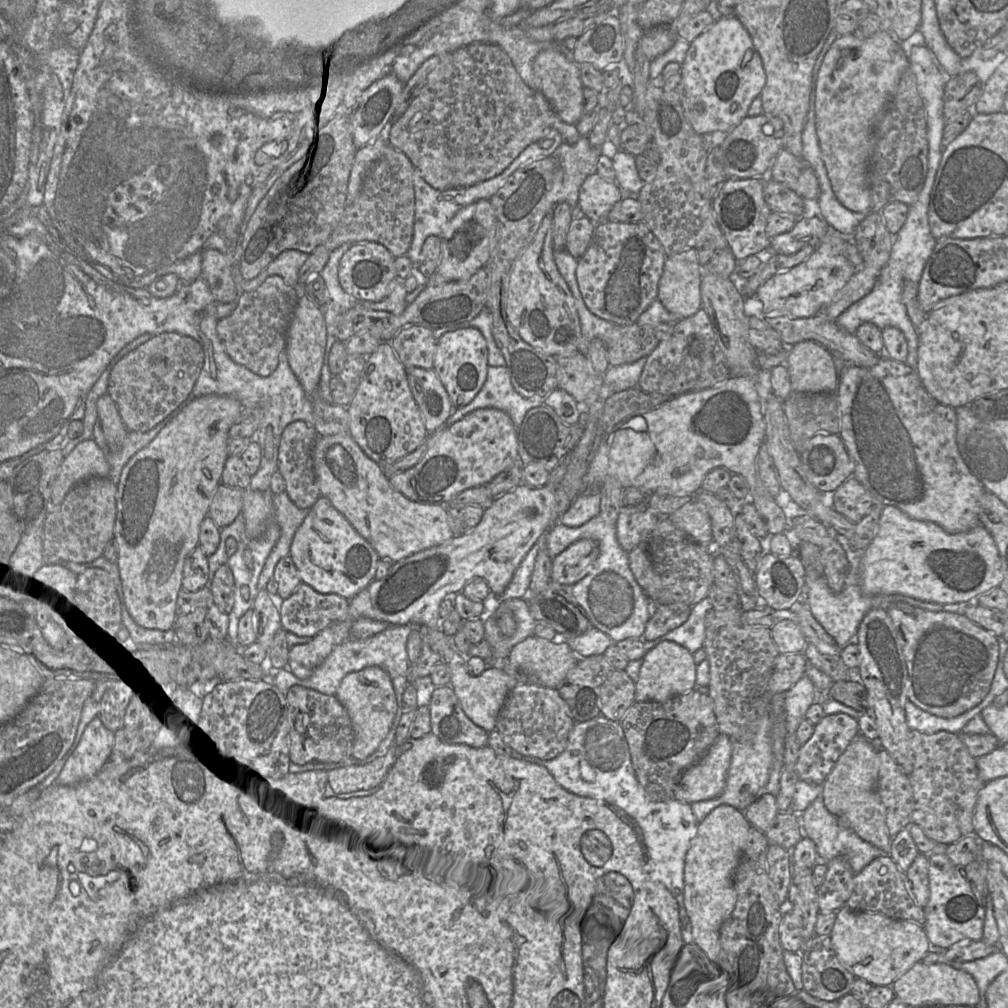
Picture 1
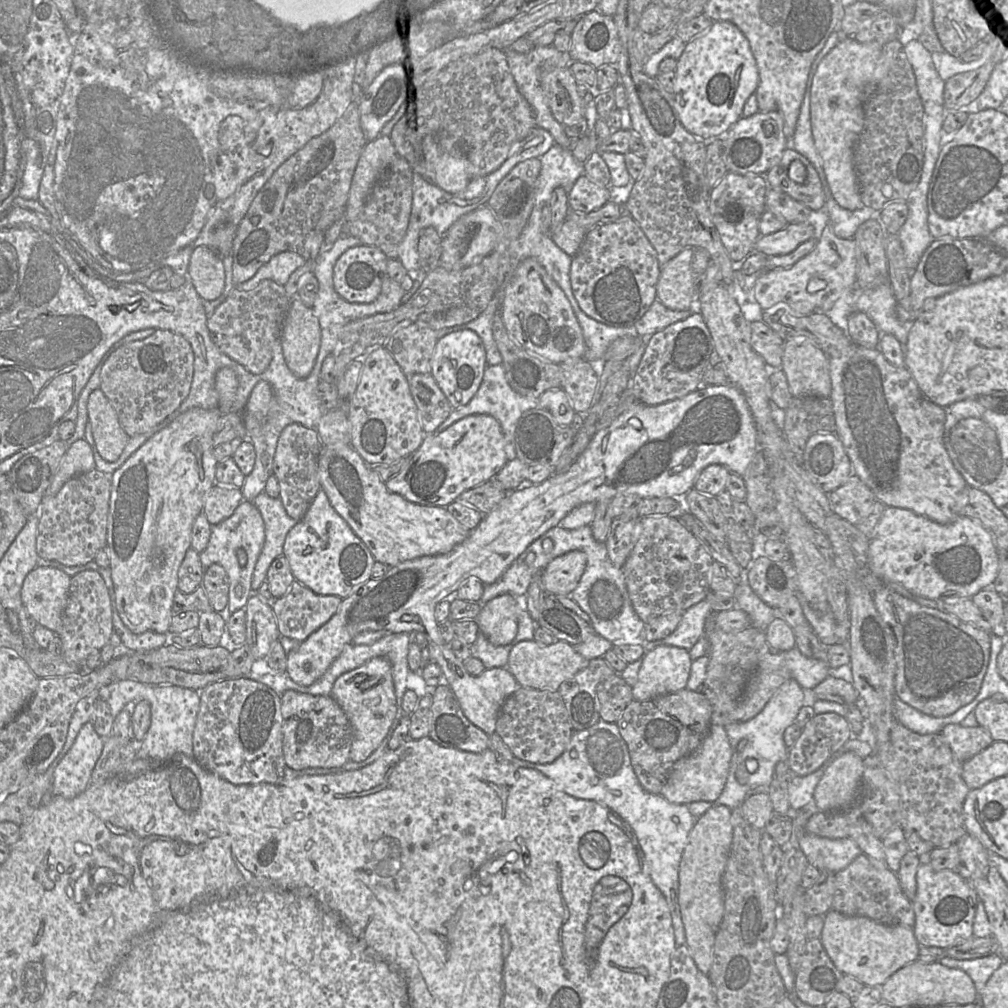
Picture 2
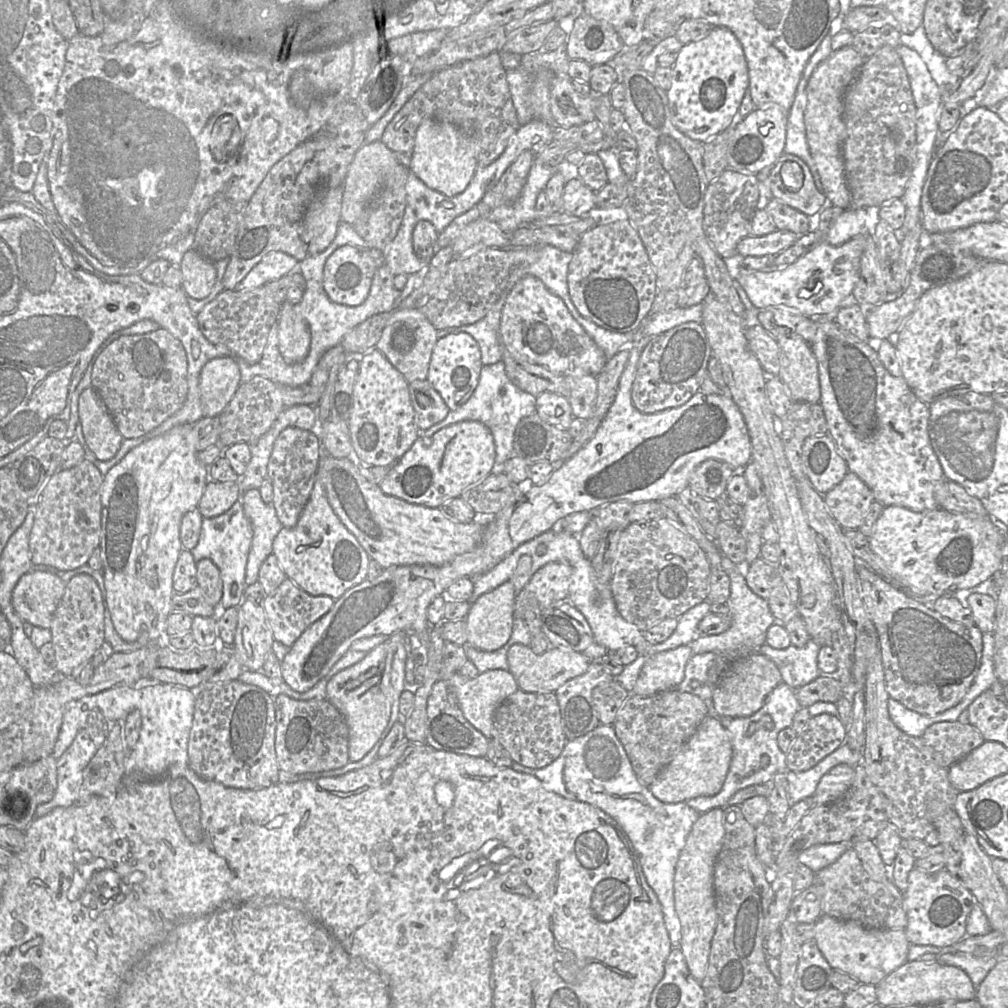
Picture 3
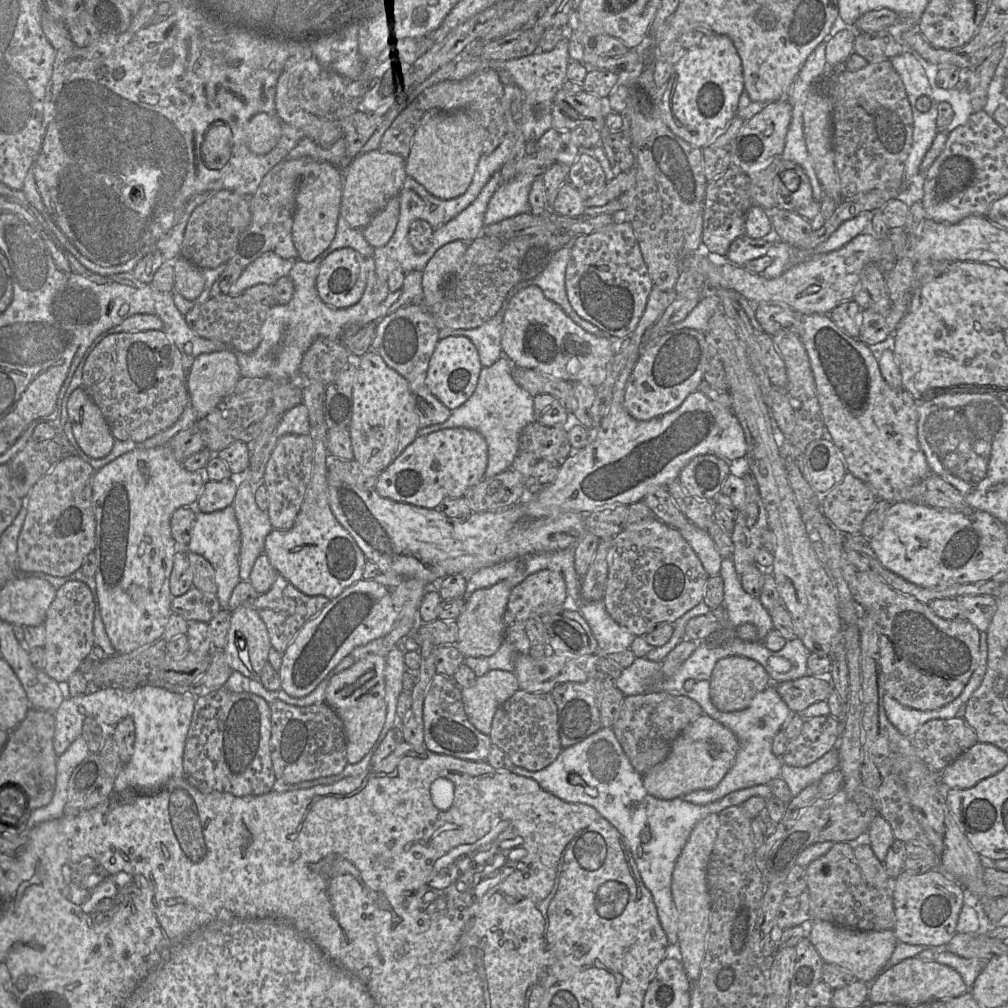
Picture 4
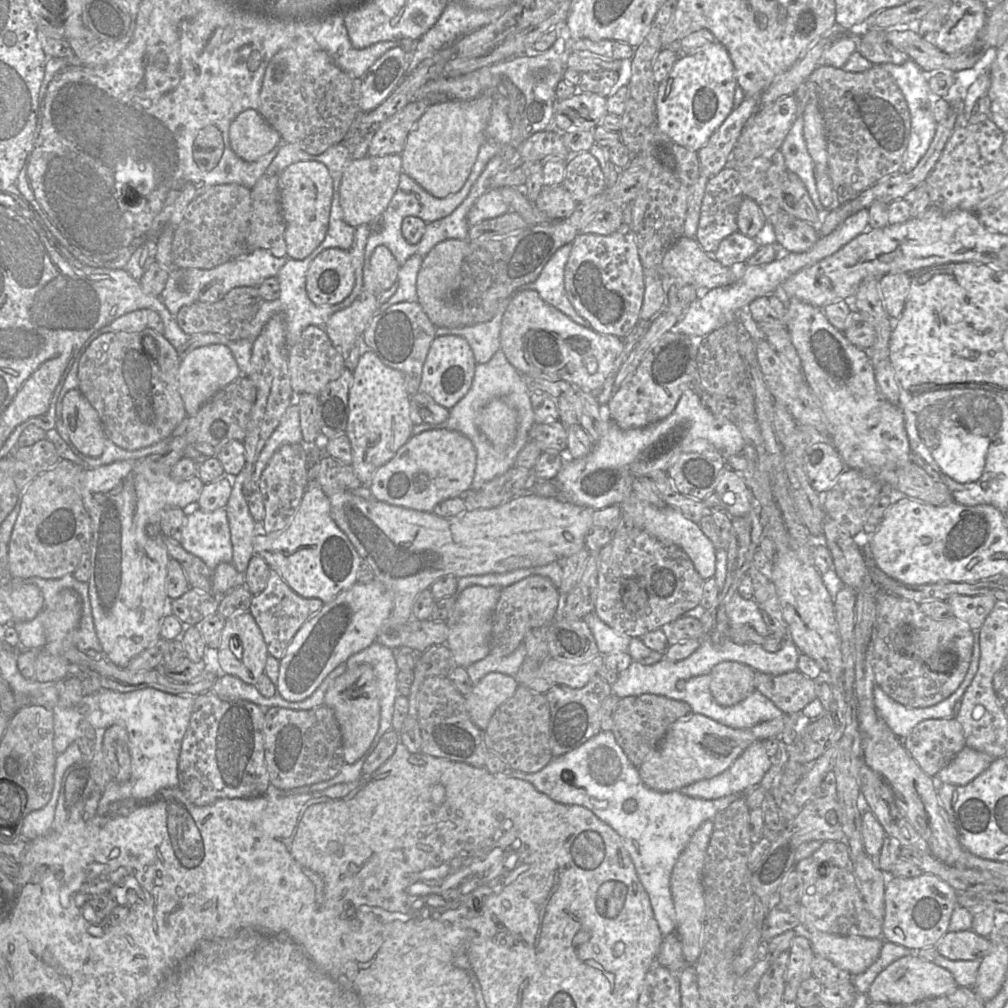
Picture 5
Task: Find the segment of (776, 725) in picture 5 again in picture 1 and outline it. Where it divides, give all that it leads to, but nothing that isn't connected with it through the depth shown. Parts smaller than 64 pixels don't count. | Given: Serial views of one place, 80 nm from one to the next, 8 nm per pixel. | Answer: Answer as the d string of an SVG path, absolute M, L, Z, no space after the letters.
M720 733L705 756L682 774L673 799L691 804L718 797L726 785L732 747L730 737Z

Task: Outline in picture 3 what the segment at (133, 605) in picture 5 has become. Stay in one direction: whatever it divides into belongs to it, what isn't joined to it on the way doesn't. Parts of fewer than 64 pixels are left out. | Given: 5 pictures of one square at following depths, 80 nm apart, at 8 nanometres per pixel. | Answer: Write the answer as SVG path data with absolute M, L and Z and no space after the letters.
M179 425L162 435L150 439L138 447L130 450L124 458L114 465L103 478L101 486L101 531L100 531L100 544L102 570L105 588L105 606L106 610L110 613L110 617L117 634L126 642L134 642L138 640L143 632L147 632L149 639L152 642L163 642L166 637L167 620L172 612L172 597L174 595L173 589L173 573L182 551L180 541L180 524L186 512L197 505L203 495L207 482L210 480L208 476L208 468L203 465L197 458L197 451L194 447L194 436L191 431L192 425Z

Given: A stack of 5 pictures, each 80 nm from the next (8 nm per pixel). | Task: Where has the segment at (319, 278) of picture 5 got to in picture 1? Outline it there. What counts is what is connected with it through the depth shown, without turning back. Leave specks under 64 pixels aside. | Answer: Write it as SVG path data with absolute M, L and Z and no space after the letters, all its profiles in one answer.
M357 242L343 255L338 269L343 290L358 300L378 302L392 290L392 281L397 278L395 257L383 245L376 242Z

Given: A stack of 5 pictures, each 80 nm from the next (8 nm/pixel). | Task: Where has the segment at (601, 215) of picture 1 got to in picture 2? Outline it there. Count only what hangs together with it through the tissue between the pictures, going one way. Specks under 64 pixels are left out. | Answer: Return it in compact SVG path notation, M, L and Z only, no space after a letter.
M581 175L567 193L569 210L591 212L610 200L610 186L599 186Z

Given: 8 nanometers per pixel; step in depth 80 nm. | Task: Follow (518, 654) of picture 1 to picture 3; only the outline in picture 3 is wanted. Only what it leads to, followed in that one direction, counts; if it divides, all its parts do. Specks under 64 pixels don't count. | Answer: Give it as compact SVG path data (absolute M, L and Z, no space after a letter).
M514 644L507 653L509 671L514 676L518 689L530 693L555 692L570 679L585 673L592 660L583 653L569 649L551 648L541 655L535 654L529 646Z

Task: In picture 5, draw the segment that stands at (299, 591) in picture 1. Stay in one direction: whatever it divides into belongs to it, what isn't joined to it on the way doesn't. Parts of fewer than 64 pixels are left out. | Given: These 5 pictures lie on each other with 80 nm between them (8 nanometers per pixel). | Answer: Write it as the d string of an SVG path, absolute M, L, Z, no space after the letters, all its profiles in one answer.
M270 569L265 589L259 594L253 595L248 611L262 632L268 654L280 660L296 632L323 605L324 602L317 598L304 598L298 595L276 570Z

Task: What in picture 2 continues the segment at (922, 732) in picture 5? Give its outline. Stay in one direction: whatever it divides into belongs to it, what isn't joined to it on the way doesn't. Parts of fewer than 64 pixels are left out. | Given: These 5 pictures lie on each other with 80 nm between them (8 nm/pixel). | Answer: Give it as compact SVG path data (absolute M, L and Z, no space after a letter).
M948 724L940 732L958 760L964 762L990 746L994 740L981 726L965 727Z

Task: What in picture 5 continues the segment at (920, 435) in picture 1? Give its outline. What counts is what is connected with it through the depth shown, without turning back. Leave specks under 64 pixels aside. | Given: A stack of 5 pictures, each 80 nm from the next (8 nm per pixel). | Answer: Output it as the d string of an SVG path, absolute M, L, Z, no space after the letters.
M800 300L786 301L785 327L801 360L804 378L819 401L827 422L831 443L847 468L877 479L881 469L901 469L911 460L905 417L899 405L890 403L879 391L875 369L866 350L854 346L826 318L821 308Z

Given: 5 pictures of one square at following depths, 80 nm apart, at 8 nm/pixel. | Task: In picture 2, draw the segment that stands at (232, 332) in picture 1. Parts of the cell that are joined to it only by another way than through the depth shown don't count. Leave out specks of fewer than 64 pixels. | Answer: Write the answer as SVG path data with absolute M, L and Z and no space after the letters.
M264 280L249 291L235 288L207 319L211 339L223 353L249 372L261 374L272 360L274 343L281 338L290 303L284 286L273 280Z

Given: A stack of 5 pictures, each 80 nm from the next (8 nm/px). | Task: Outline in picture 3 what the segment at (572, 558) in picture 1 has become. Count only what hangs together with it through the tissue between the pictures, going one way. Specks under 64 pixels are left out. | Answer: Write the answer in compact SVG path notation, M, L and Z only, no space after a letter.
M550 562L540 568L529 580L526 586L516 595L514 618L524 619L527 603L530 599L537 599L541 612L543 609L555 607L556 602L568 600L569 586L571 584L572 567L568 563Z

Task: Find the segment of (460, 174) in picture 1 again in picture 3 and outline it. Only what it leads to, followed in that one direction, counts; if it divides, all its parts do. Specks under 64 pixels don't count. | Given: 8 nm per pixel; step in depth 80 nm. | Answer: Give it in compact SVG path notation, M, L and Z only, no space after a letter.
M500 54L471 59L435 73L394 116L381 141L407 168L411 163L417 129L428 118L470 130L478 141L477 165L486 167L494 162L520 127Z

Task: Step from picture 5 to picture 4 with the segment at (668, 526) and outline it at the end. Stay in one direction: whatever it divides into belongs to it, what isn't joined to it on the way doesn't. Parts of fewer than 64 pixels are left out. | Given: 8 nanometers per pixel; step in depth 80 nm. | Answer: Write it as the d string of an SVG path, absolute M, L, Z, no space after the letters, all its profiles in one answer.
M691 522L678 530L699 557L707 574L710 577L719 575L723 557L707 531Z

